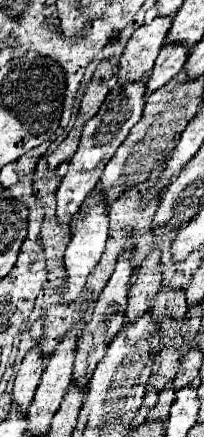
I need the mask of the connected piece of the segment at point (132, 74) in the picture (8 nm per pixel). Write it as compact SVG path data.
M155 17L149 25L139 27L131 35L119 59L119 71L117 71L119 85L139 81L153 69L155 57L163 47L163 37L167 35L167 25L171 25L171 17Z

